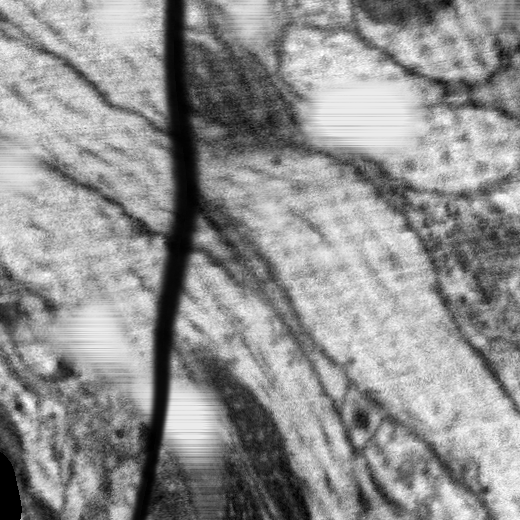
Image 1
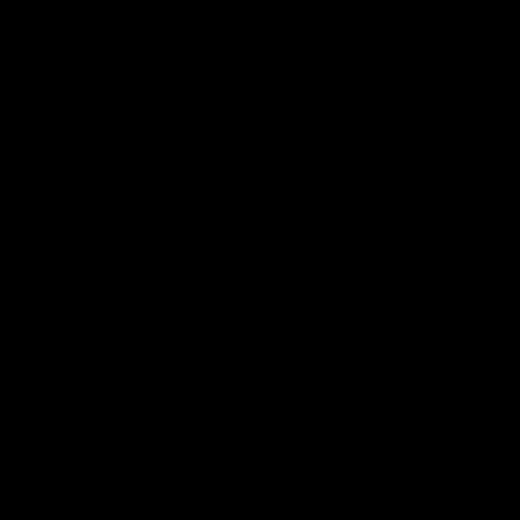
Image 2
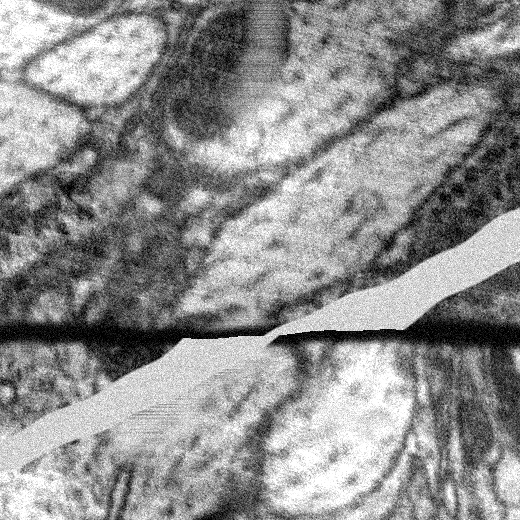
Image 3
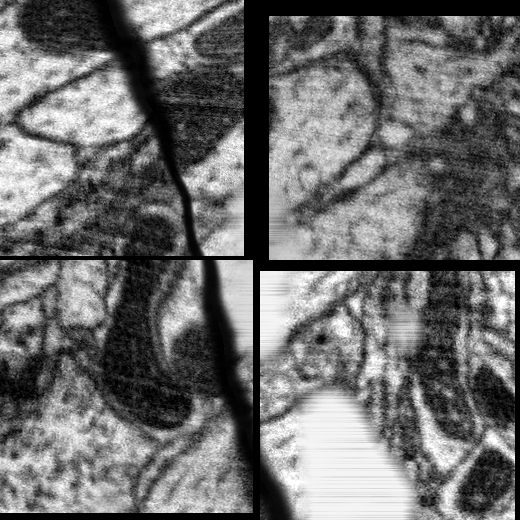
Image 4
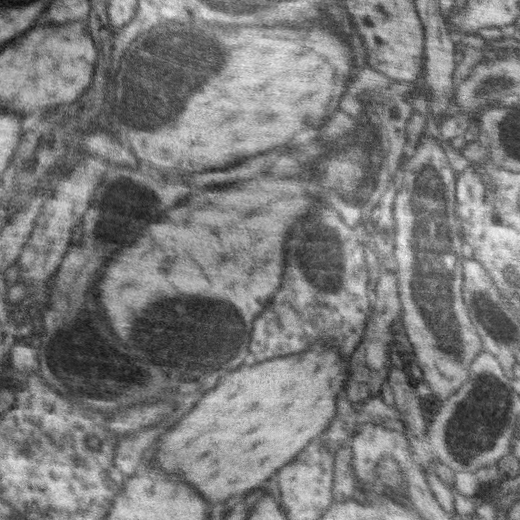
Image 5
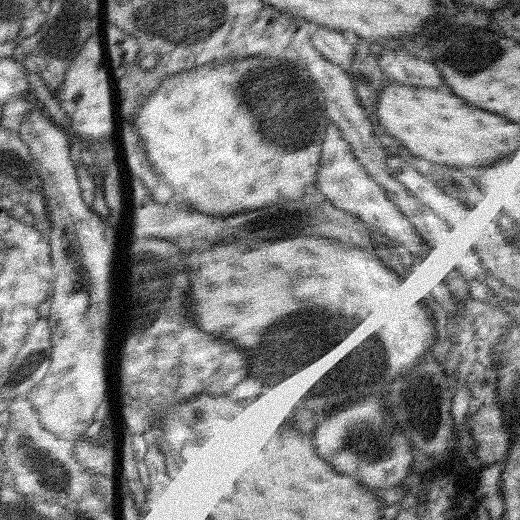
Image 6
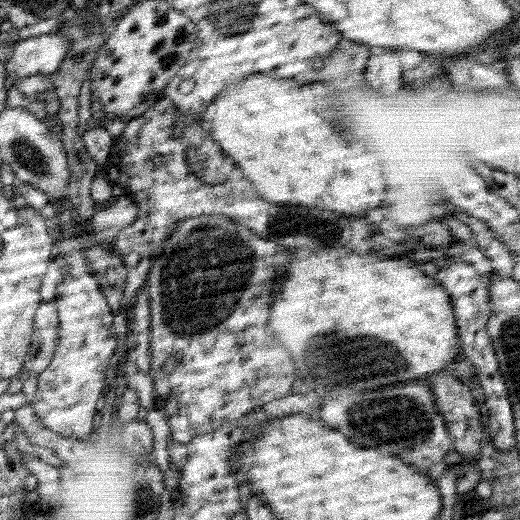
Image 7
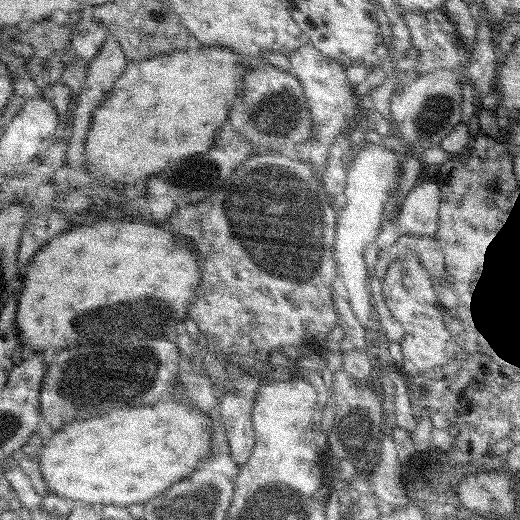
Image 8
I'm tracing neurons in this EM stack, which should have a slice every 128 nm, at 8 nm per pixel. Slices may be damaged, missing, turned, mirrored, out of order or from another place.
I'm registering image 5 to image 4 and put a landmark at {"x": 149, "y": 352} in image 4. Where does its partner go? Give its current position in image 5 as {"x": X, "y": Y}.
{"x": 110, "y": 327}

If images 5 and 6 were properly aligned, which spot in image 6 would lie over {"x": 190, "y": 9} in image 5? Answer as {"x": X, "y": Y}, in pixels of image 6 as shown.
{"x": 237, "y": 31}

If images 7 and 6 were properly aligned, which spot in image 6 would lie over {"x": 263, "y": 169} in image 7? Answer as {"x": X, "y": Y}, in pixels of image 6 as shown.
{"x": 206, "y": 181}

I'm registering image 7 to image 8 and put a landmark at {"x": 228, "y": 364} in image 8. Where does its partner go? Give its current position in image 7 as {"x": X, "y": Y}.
{"x": 267, "y": 413}

